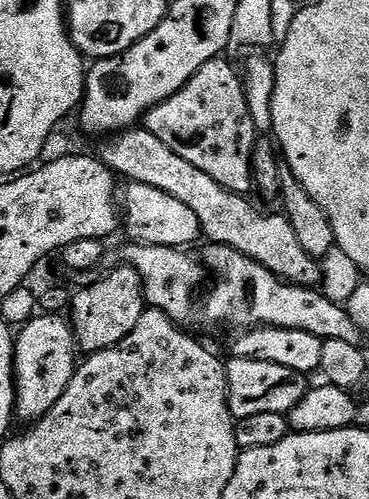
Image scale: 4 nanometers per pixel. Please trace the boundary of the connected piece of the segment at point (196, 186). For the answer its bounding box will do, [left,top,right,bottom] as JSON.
[100,128,322,288]

